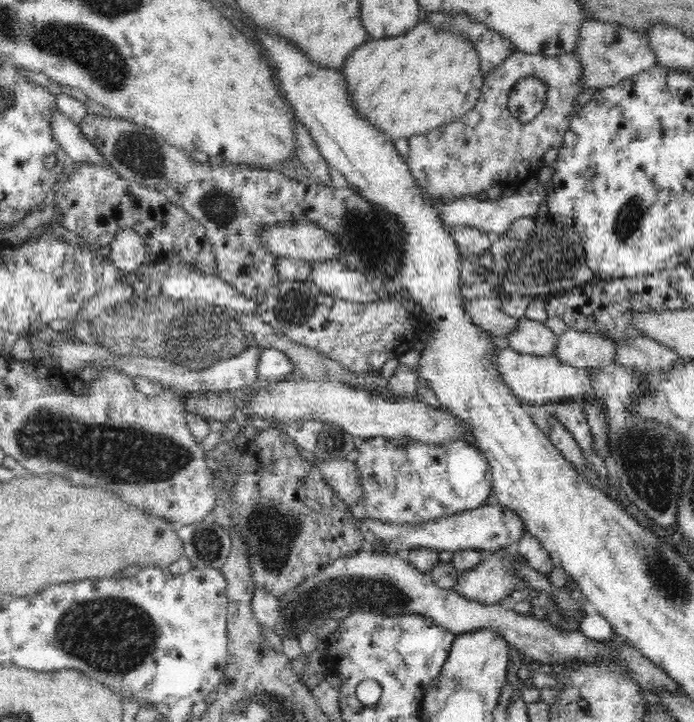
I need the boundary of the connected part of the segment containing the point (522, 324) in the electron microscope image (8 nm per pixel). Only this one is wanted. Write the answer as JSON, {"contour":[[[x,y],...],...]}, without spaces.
{"contour":[[[520,316],[515,327],[504,337],[508,348],[534,356],[550,355],[557,339],[544,322],[530,320],[525,316]]]}

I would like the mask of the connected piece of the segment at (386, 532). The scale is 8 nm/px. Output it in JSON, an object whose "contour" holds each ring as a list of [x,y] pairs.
{"contour":[[[480,506],[452,516],[444,516],[438,520],[430,520],[424,524],[401,524],[400,522],[382,522],[367,518],[358,522],[365,537],[365,543],[370,550],[382,555],[397,555],[400,550],[412,548],[431,548],[436,551],[459,551],[464,549],[490,550],[492,552],[502,547],[514,548],[520,536],[526,532],[526,525],[516,513],[510,509],[497,506]]]}

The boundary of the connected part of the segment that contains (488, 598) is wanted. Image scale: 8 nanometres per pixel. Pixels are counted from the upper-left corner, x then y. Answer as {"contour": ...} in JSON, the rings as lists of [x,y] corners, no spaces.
{"contour":[[[494,555],[485,564],[458,574],[450,589],[464,600],[490,606],[499,604],[500,600],[509,596],[514,583],[518,582],[522,581],[514,575],[512,569],[504,567],[502,557]]]}

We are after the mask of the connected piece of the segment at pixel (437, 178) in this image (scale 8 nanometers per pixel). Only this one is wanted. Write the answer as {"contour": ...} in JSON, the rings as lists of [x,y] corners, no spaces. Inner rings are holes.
{"contour":[[[520,51],[512,54],[500,64],[500,68],[496,68],[494,75],[491,75],[491,78],[484,82],[477,104],[472,108],[470,114],[466,114],[464,118],[460,118],[452,124],[444,124],[444,126],[432,130],[426,136],[412,136],[409,139],[407,164],[412,176],[415,178],[415,182],[418,185],[426,186],[426,189],[436,197],[449,199],[466,193],[476,195],[482,188],[488,190],[495,185],[502,188],[519,185],[529,177],[534,176],[543,164],[544,153],[554,148],[553,146],[560,146],[563,141],[564,133],[571,119],[569,114],[572,101],[576,95],[582,93],[582,89],[578,87],[581,72],[581,64],[579,64],[576,57],[572,57],[568,53],[556,57],[528,54]],[[528,77],[540,78],[546,84],[548,88],[547,100],[544,110],[532,122],[522,124],[508,110],[507,98],[512,85],[516,84],[520,78]]]}

